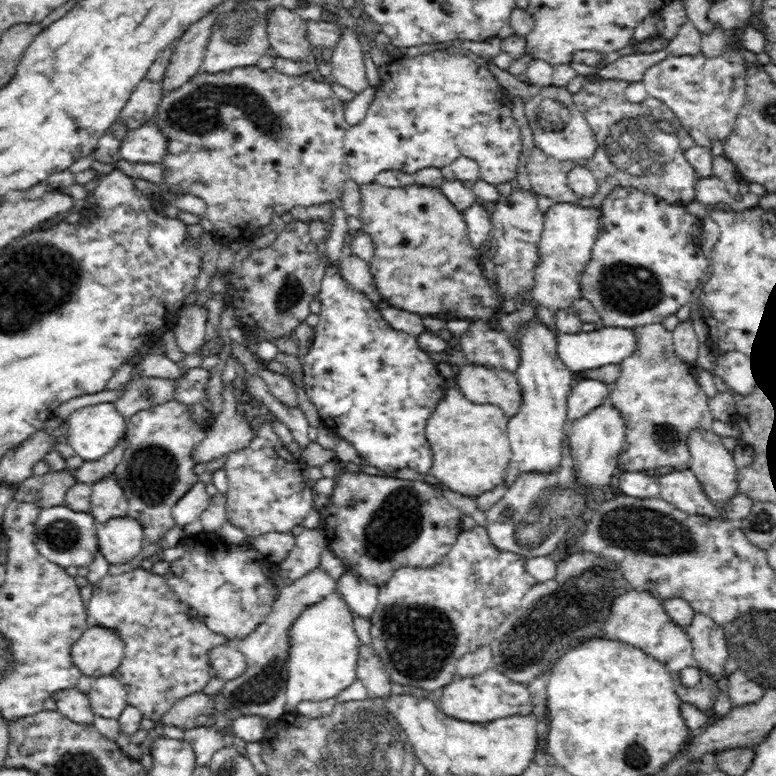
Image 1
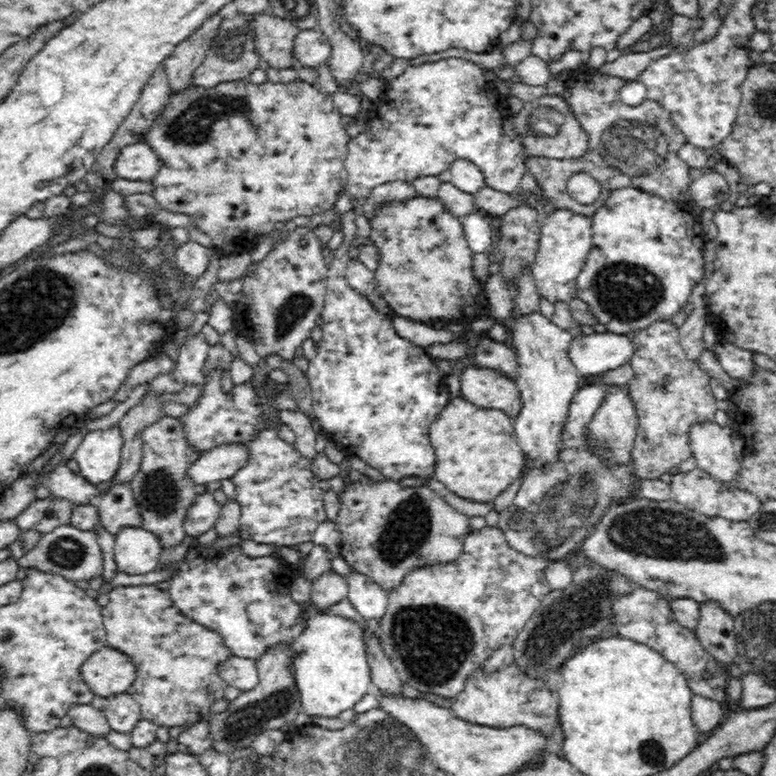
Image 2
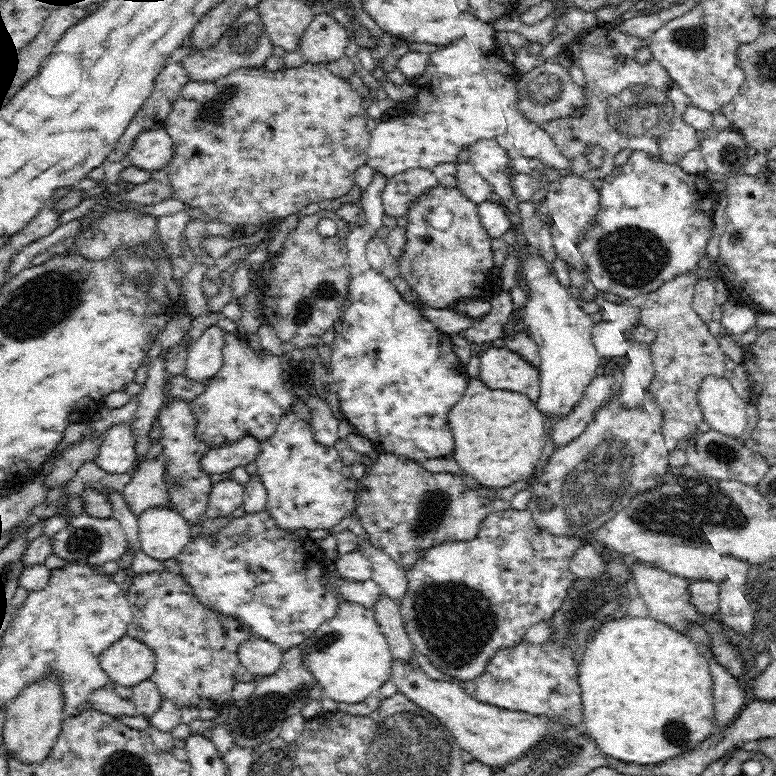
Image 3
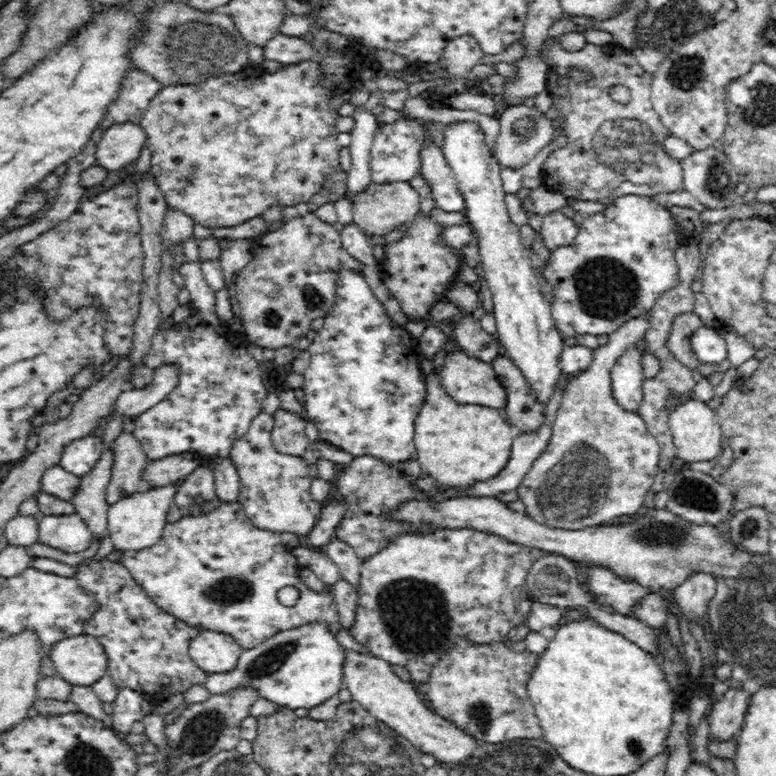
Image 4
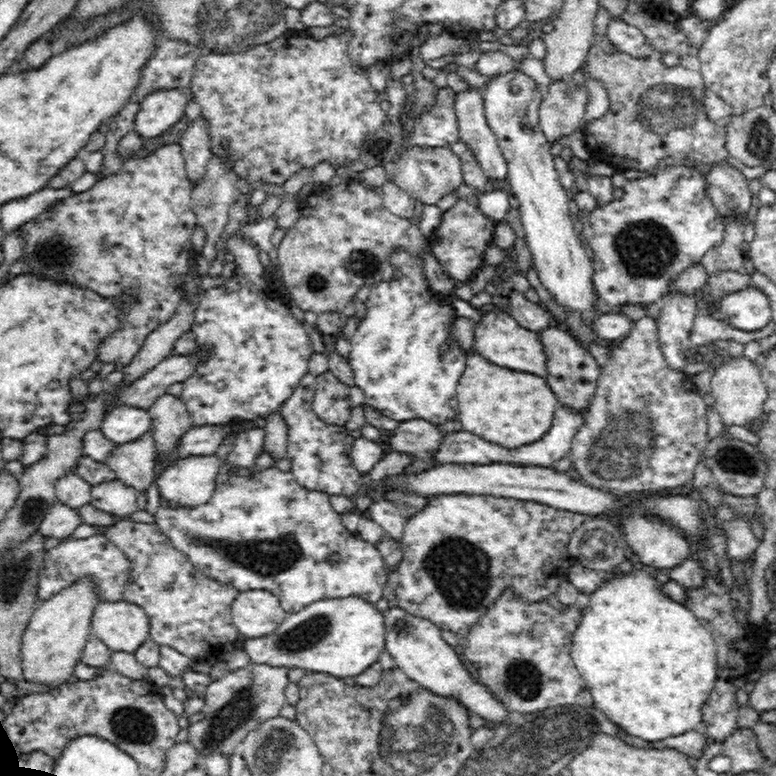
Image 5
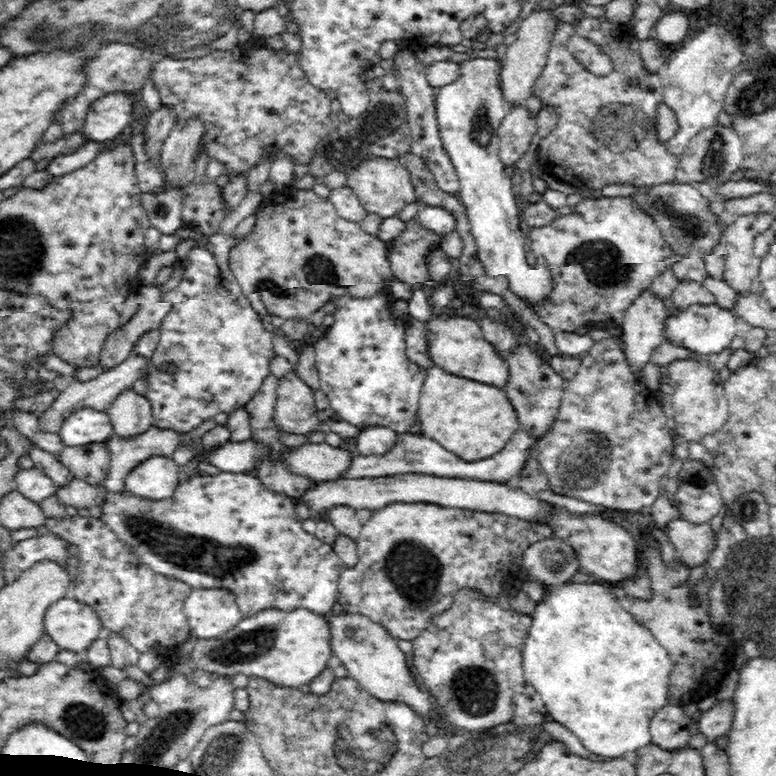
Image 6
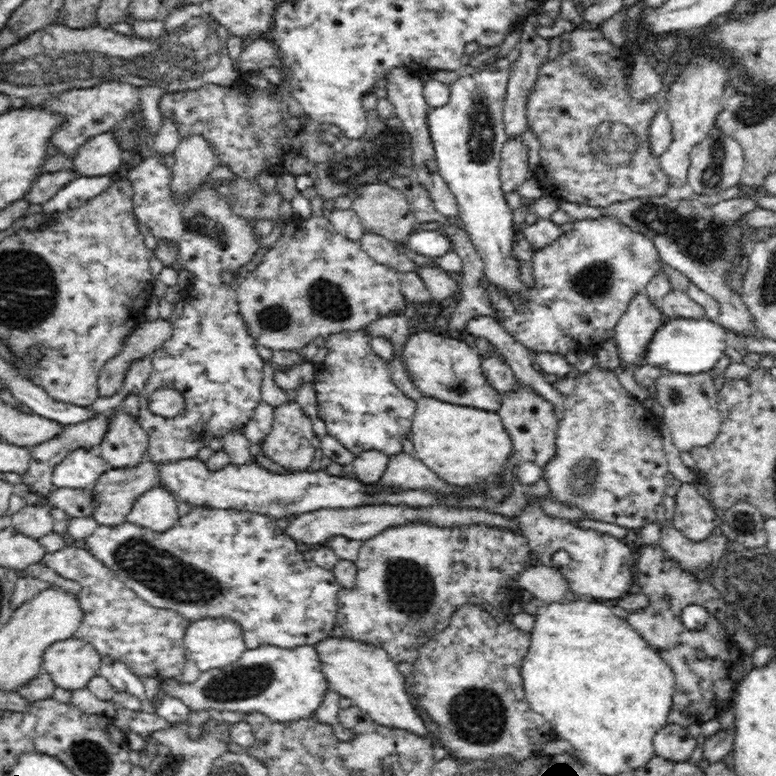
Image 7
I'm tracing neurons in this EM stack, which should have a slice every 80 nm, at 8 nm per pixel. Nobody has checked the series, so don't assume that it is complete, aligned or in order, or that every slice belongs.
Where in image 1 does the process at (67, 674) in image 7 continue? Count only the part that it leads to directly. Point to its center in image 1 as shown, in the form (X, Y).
(99, 650)

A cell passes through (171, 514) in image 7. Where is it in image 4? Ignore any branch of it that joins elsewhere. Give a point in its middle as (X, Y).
(137, 523)

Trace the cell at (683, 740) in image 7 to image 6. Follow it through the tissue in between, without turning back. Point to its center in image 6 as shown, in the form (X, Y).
(671, 727)

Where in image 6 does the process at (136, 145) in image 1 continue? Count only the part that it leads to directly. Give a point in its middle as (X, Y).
(108, 117)

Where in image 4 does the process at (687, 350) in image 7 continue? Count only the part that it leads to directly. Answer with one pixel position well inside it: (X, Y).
(710, 348)

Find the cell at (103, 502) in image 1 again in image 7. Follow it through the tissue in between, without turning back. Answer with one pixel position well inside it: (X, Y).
(126, 446)

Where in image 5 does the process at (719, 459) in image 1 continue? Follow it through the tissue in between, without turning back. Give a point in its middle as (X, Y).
(740, 395)

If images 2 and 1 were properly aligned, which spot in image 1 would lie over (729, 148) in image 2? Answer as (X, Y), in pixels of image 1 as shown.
(730, 149)

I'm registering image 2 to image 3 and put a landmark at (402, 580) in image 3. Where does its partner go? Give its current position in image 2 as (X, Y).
(378, 595)

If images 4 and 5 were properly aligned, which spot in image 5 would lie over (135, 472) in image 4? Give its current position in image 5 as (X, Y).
(180, 437)

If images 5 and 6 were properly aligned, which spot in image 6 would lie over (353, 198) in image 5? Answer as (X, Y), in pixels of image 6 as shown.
(306, 205)

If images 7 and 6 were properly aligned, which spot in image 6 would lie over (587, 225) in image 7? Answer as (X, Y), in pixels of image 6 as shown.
(585, 207)

